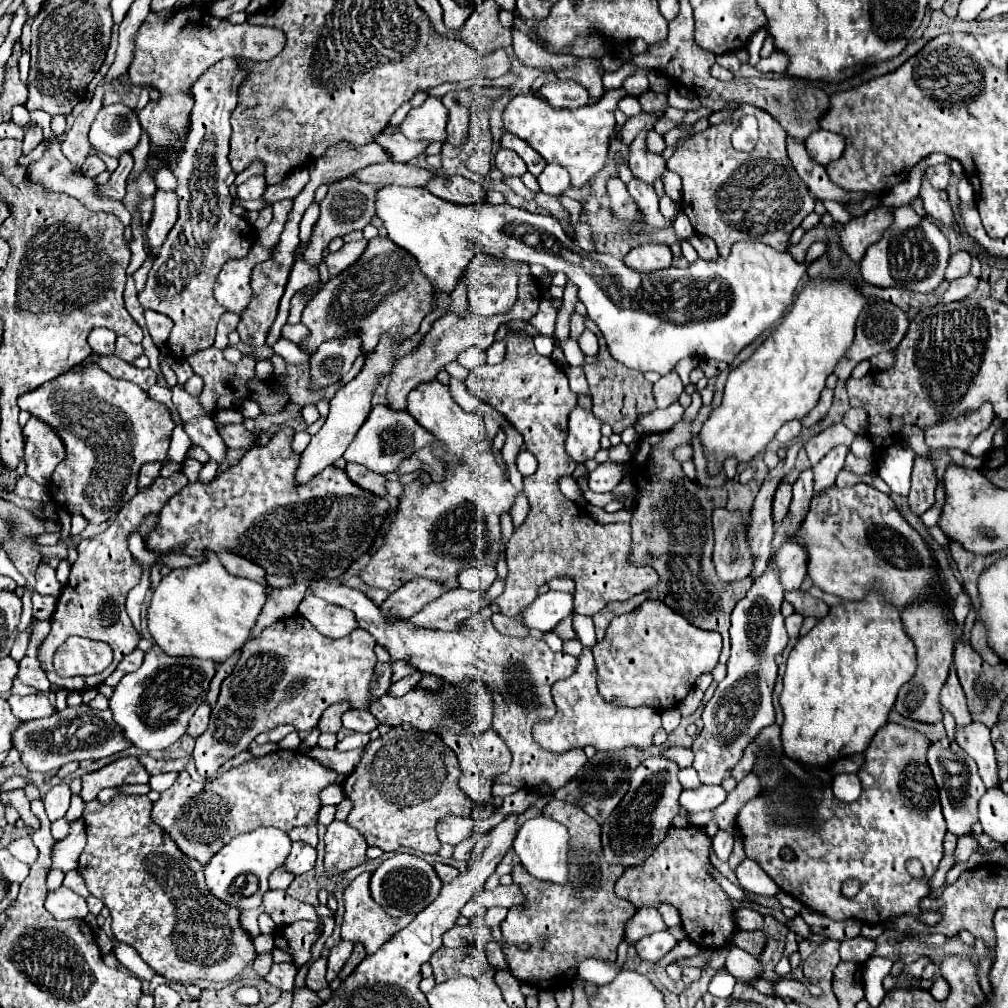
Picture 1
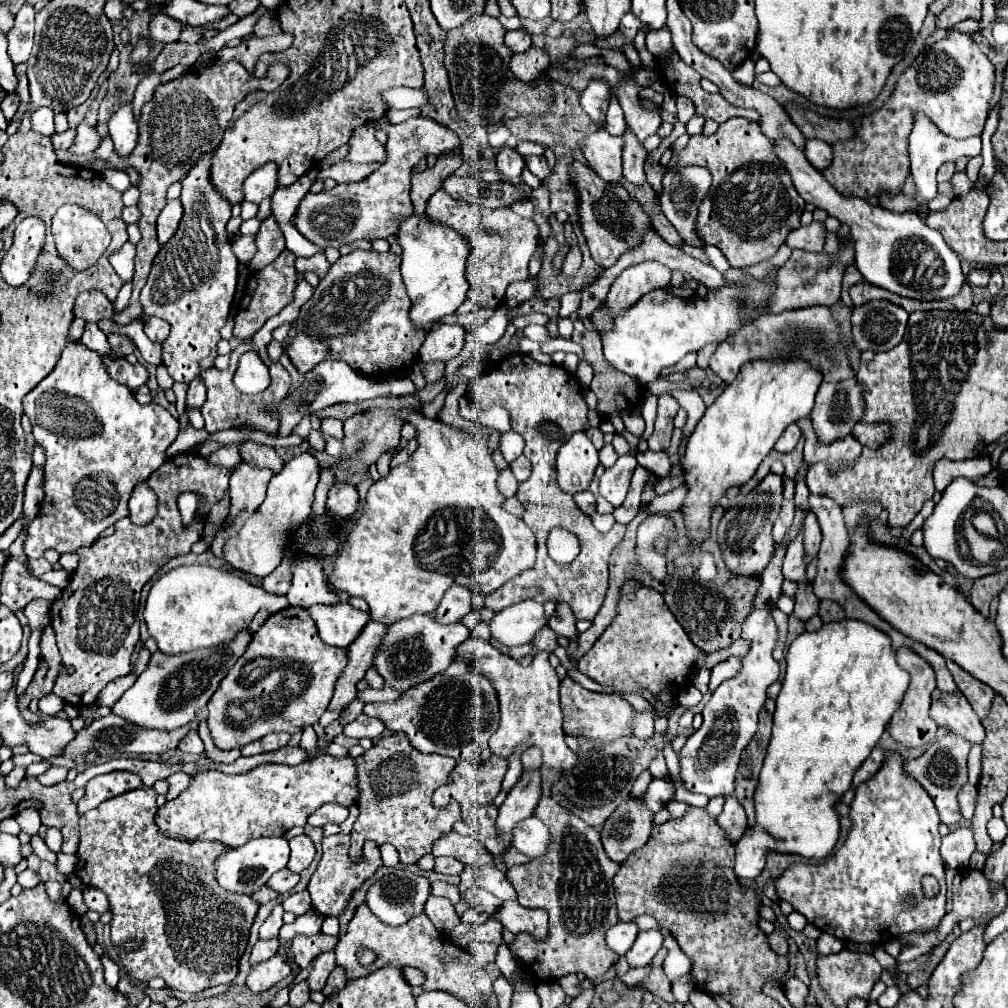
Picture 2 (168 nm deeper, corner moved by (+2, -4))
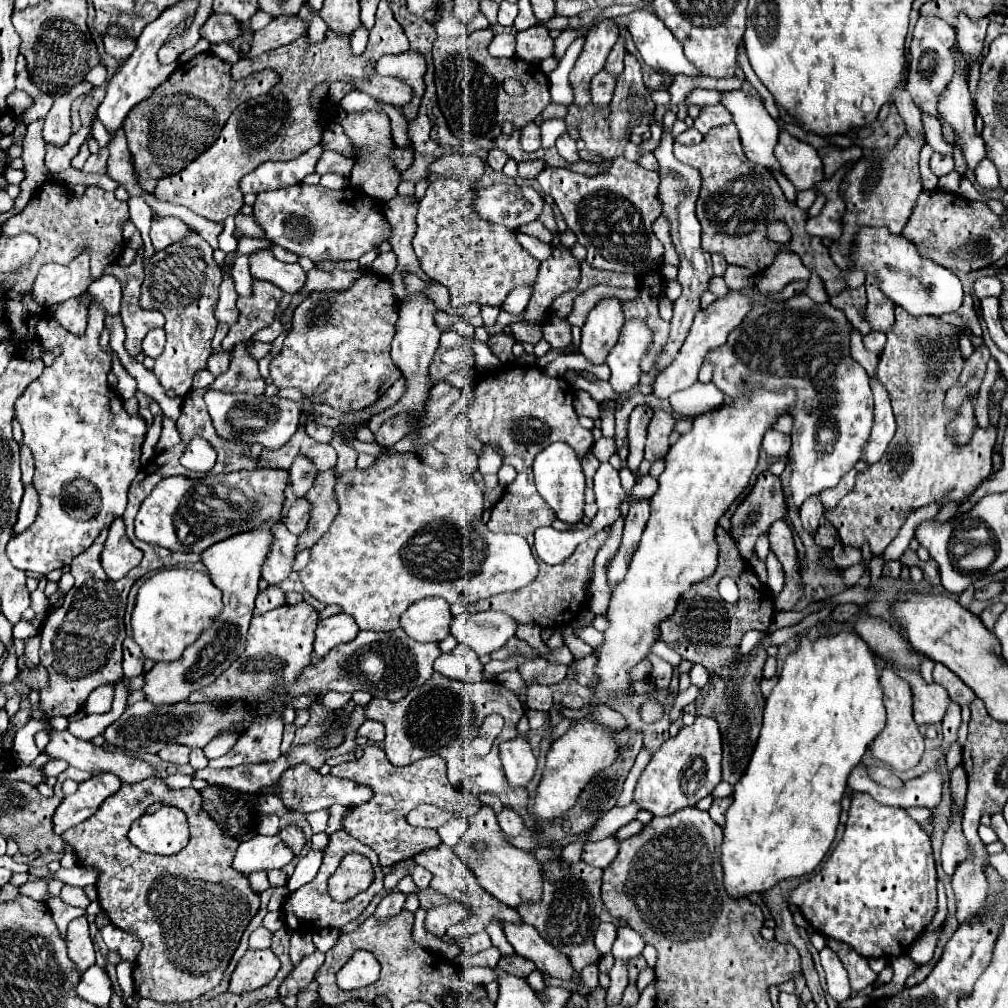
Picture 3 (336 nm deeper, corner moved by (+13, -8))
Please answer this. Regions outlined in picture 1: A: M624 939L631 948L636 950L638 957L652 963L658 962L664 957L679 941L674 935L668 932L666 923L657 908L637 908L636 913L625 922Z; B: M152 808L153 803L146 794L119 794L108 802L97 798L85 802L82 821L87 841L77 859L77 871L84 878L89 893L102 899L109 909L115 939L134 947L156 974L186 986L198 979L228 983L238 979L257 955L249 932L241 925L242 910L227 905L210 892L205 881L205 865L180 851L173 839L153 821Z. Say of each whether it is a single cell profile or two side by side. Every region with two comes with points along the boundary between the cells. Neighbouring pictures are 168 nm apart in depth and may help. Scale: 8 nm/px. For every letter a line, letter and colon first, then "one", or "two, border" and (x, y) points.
A: two, border (666, 930), (657, 930), (642, 936), (632, 947)
B: one

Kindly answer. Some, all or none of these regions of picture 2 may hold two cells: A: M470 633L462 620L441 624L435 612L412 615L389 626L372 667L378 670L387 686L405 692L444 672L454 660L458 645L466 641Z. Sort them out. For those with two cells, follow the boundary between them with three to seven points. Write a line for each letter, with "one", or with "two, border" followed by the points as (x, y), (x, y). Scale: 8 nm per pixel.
A: one

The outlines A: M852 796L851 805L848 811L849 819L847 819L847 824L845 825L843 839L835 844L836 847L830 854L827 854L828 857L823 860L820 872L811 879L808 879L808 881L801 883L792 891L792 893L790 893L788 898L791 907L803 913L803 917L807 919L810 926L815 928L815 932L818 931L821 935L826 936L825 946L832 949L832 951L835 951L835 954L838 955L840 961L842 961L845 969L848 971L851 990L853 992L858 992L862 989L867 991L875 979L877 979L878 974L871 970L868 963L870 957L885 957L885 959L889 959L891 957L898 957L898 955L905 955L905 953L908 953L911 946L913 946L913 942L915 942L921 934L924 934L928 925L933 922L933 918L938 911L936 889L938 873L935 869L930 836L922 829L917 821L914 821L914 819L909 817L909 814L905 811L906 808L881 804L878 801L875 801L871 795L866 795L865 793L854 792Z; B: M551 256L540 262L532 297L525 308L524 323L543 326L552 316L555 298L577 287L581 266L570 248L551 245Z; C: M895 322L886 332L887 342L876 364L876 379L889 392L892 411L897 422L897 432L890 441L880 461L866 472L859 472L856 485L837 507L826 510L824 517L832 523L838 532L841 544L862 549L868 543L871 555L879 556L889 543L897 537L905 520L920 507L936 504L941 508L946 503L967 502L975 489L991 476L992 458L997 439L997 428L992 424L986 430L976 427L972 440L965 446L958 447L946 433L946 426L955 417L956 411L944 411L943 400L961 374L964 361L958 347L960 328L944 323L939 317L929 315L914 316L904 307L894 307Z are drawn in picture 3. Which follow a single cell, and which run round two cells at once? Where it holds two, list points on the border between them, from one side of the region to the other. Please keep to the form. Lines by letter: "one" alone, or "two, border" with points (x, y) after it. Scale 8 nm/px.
A: two, border (826, 936), (850, 944), (867, 960)
B: one
C: one

